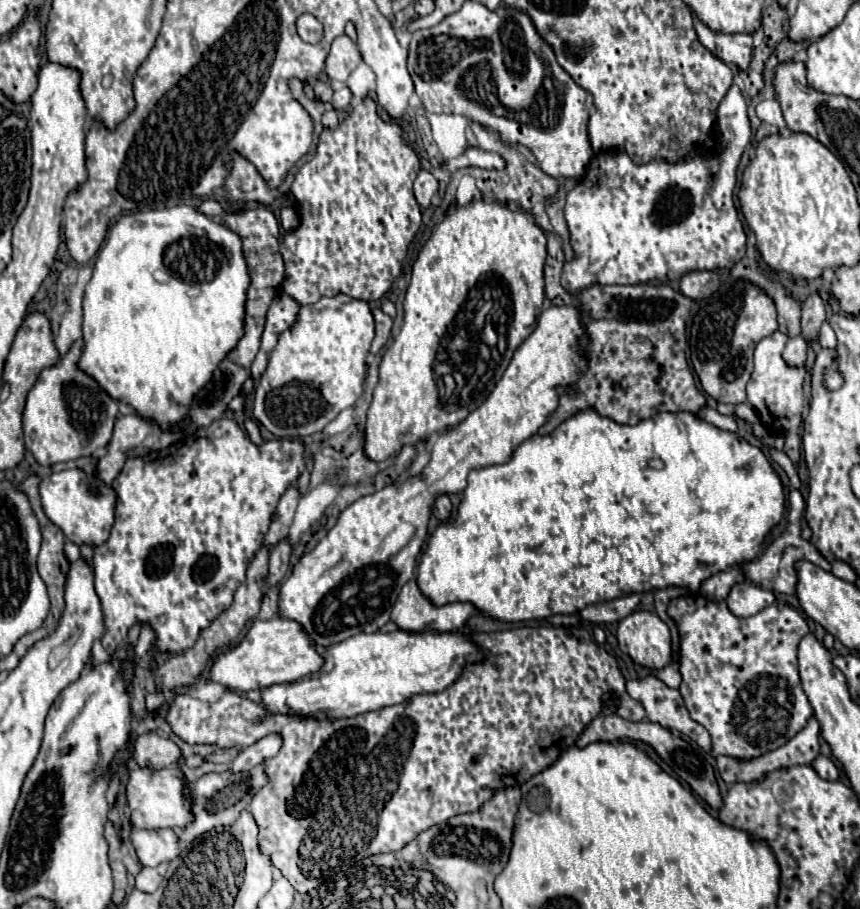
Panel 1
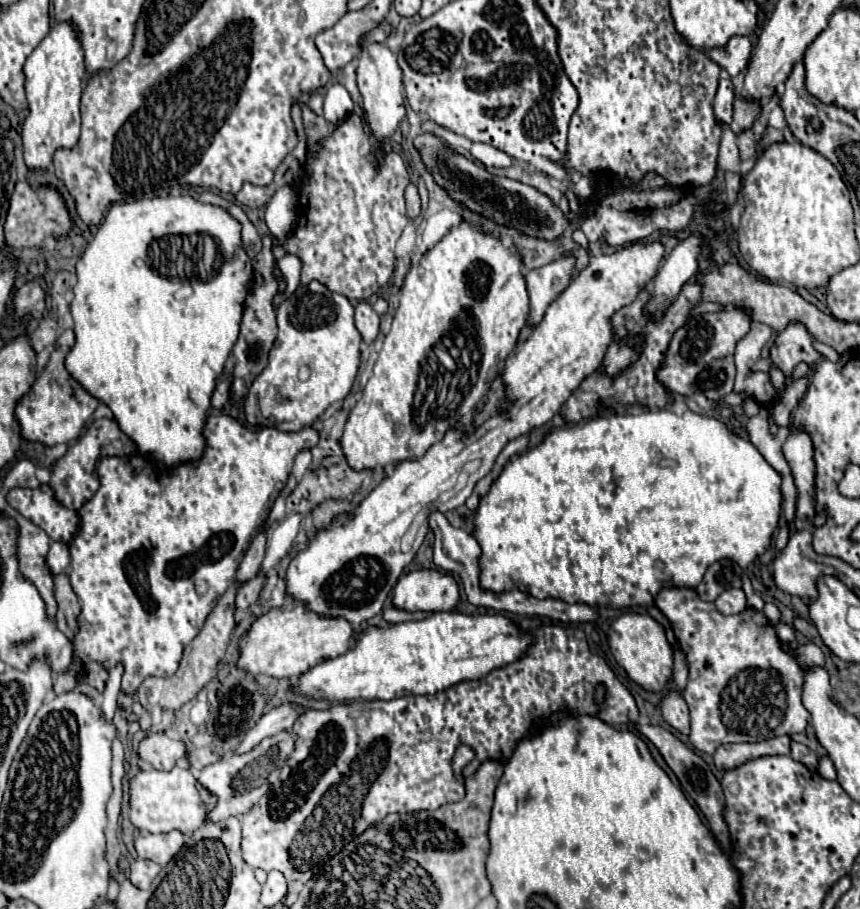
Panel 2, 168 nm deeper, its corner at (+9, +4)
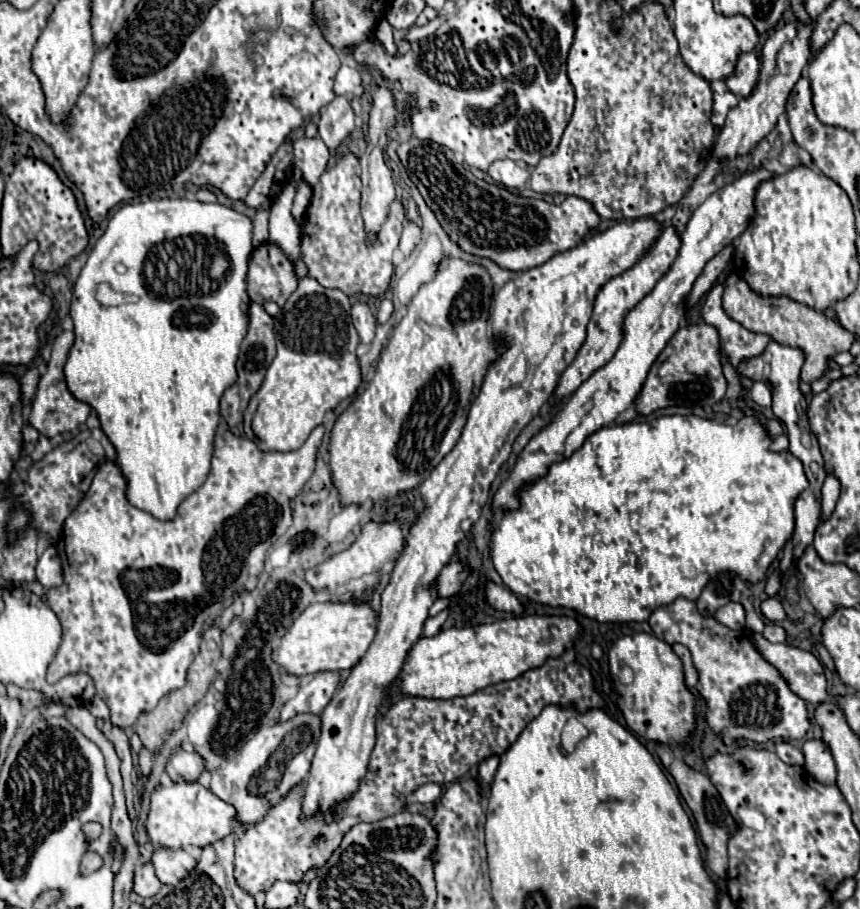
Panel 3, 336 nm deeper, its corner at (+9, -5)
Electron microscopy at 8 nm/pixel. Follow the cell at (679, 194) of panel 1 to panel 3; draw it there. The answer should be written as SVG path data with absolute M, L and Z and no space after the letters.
M732 92L726 94L714 94L712 96L712 124L714 126L724 126L726 114L738 104L738 96Z

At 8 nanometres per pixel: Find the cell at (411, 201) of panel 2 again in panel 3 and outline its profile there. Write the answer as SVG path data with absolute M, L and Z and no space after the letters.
M406 222L404 224L404 230L402 230L402 236L400 236L400 250L404 256L408 256L414 246L420 242L420 228L412 222Z

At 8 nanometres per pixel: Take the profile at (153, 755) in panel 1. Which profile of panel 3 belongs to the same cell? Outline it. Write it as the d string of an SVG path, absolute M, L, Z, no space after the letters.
M178 750L168 766L166 766L166 772L170 774L170 778L174 782L180 782L180 780L186 780L186 782L194 782L200 778L200 774L204 772L204 758L196 752L186 752L186 750Z

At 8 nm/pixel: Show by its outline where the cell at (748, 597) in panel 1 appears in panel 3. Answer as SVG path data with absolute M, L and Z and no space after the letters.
M728 602L726 606L722 606L716 614L714 620L732 628L732 630L742 630L746 628L746 612L742 608L742 604L738 602Z

